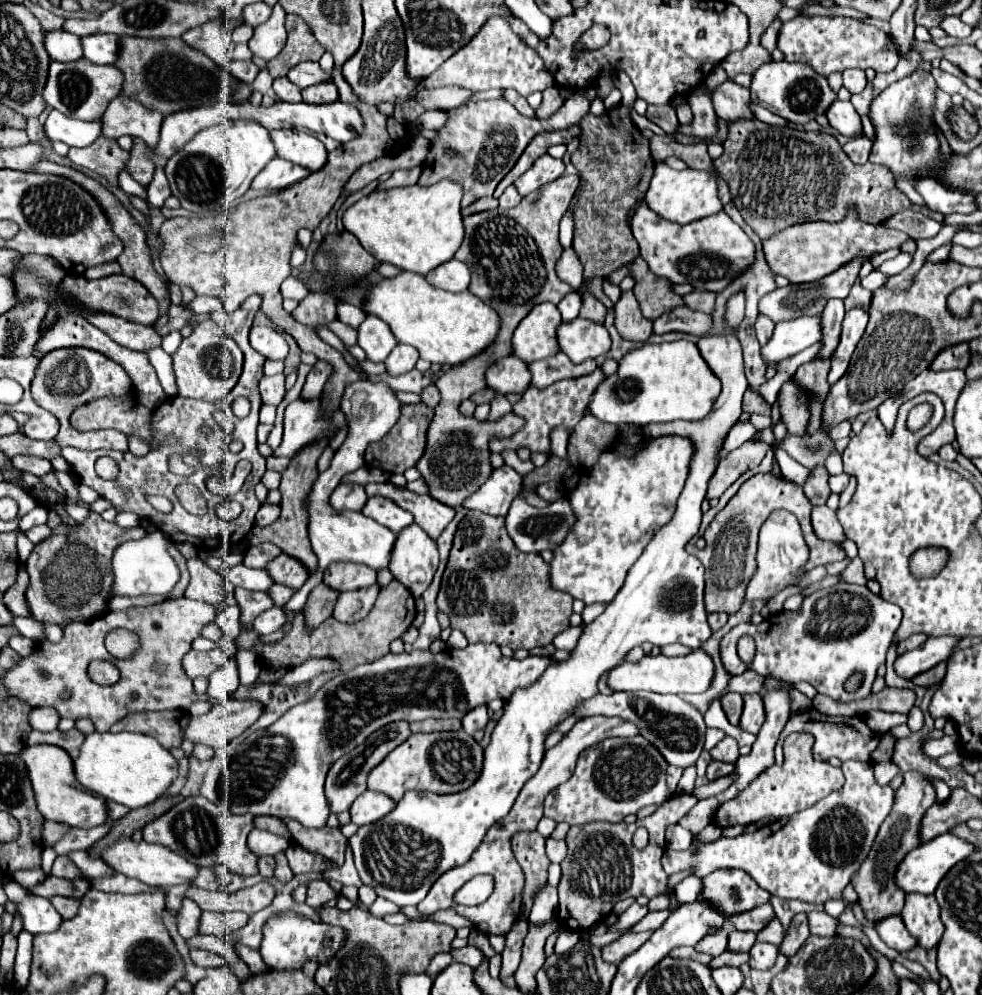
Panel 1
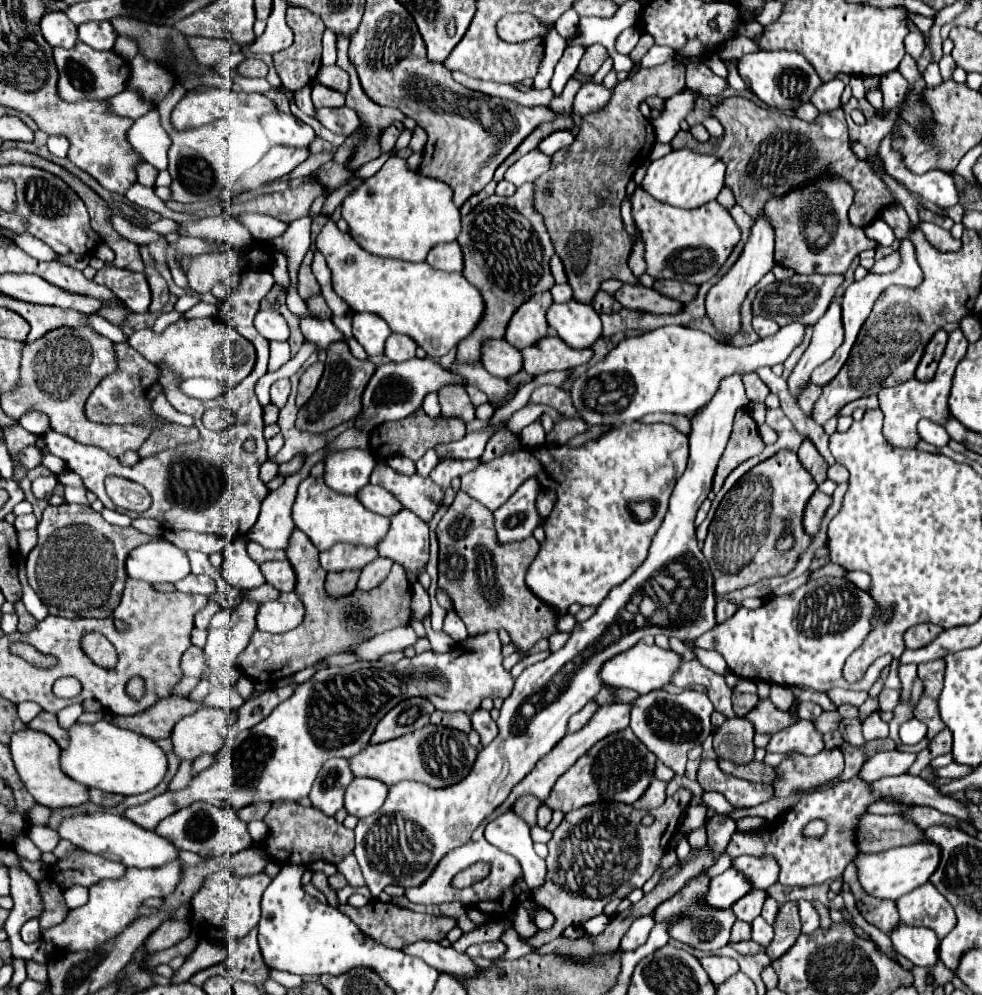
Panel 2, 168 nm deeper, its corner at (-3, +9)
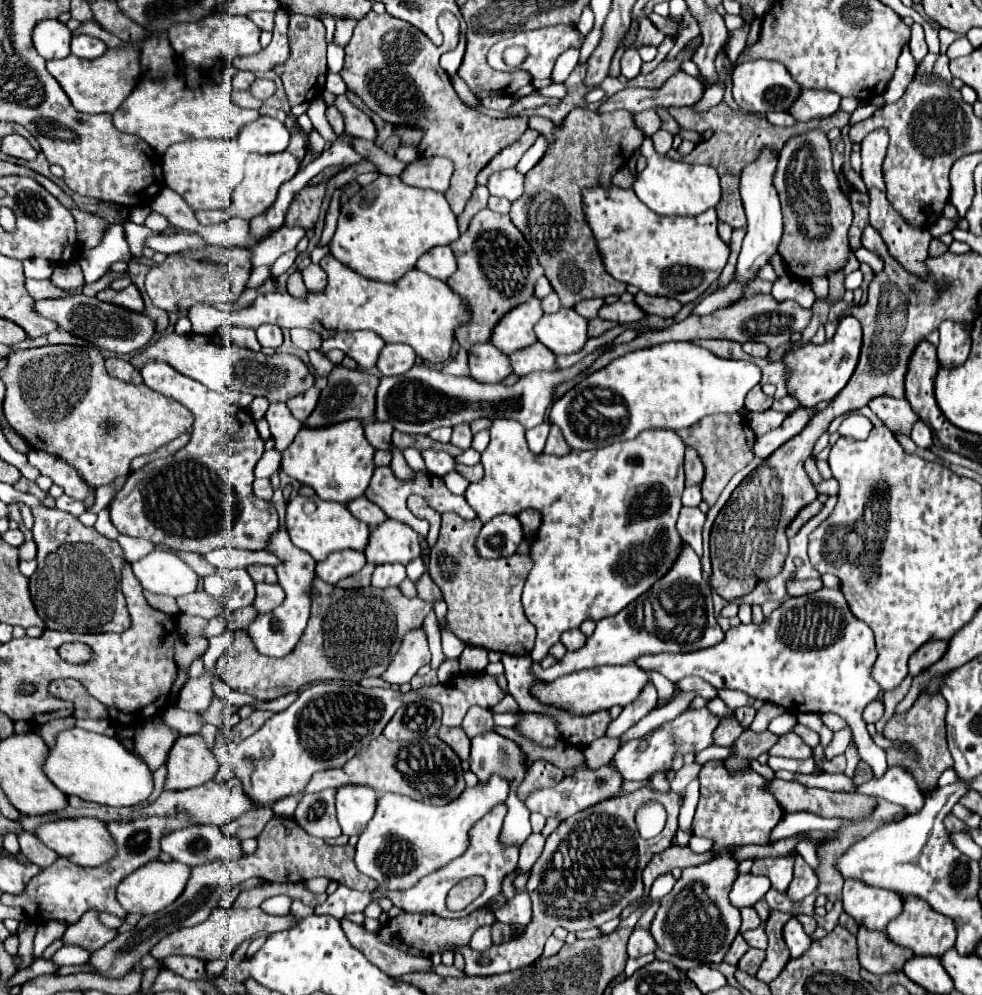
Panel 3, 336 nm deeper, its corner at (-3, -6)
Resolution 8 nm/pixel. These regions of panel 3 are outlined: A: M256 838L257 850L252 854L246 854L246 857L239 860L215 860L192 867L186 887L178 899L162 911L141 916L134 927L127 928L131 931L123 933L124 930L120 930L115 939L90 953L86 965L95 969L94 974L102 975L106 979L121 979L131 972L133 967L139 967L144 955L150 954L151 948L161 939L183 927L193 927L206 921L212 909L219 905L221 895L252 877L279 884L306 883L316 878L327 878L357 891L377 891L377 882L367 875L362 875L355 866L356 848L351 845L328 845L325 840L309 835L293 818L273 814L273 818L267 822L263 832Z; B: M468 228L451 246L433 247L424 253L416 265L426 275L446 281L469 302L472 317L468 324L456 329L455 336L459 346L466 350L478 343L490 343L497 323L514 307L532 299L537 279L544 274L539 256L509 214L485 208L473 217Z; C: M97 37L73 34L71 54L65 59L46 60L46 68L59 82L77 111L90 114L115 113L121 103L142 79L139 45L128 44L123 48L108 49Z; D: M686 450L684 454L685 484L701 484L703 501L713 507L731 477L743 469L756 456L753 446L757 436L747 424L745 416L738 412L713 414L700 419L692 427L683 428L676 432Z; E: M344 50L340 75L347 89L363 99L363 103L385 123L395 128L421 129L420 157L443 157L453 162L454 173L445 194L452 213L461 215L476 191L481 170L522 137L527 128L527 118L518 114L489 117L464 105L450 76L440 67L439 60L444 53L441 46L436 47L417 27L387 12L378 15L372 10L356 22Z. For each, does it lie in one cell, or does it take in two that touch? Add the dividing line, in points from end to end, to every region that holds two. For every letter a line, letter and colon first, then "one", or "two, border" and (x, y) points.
A: one
B: two, border (451, 246), (450, 249), (456, 260), (456, 270), (446, 282)
C: two, border (109, 51), (95, 58), (82, 58), (74, 54), (72, 55)
D: two, border (686, 446), (689, 445), (695, 449), (704, 467), (701, 484)
E: one

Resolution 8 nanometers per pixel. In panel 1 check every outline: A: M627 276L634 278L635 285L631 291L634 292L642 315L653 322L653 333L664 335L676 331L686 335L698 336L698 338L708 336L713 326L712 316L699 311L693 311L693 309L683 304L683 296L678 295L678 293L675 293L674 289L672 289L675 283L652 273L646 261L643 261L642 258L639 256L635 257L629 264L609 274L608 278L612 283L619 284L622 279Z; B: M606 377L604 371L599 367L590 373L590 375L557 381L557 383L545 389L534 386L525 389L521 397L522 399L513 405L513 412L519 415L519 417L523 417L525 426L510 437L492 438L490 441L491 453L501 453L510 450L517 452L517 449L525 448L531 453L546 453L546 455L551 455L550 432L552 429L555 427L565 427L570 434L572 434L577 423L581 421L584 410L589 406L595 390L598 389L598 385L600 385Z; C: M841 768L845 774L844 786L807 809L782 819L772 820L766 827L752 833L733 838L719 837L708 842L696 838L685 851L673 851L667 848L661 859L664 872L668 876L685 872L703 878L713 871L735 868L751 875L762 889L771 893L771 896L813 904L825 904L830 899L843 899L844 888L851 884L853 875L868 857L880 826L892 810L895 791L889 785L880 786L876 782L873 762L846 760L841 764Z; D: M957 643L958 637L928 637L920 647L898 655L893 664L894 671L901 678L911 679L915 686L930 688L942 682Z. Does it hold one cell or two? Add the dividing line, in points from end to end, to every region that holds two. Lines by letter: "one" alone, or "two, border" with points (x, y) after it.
A: two, border (687, 306), (670, 309), (666, 313), (660, 314), (653, 322)
B: one
C: one
D: two, border (947, 661), (941, 661), (910, 678)

